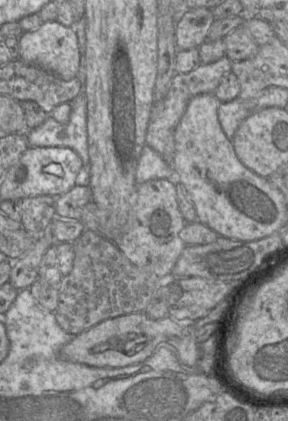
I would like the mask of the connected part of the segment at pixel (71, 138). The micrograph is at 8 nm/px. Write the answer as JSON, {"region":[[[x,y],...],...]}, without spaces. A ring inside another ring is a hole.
{"region":[[[84,91],[71,102],[70,119],[67,124],[61,124],[50,115],[36,128],[26,133],[29,147],[68,147],[74,150],[82,159],[84,166],[89,166],[88,133],[87,133],[87,98]]]}

